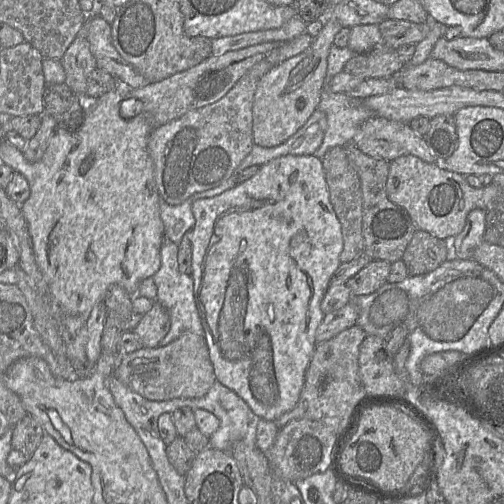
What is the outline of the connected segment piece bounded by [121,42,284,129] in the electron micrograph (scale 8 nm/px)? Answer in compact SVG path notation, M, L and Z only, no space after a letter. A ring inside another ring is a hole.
M265 42L253 46L249 46L246 48L227 51L222 55L210 55L205 60L200 62L199 64L183 70L181 72L177 72L169 77L166 77L157 82L151 82L145 86L139 88L133 88L130 92L131 99L124 99L121 103L121 110L123 112L127 112L127 114L135 114L135 109L133 109L133 104L136 100L141 102L142 112L146 115L147 120L149 121L151 127L153 129L170 122L174 119L177 119L183 116L188 111L201 108L203 106L212 104L222 98L227 91L229 91L235 83L247 73L247 71L258 61L264 59L265 55L277 48L280 44L284 42Z

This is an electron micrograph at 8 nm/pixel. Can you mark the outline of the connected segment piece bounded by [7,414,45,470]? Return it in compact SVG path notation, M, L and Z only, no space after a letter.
M27 414L19 420L13 427L8 465L15 470L24 465L32 457L44 434L42 427L31 415Z

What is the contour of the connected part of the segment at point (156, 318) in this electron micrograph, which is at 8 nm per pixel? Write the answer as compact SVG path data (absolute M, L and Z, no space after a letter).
M155 301L151 310L142 315L133 332L140 339L143 348L157 348L168 333L170 325L167 310Z

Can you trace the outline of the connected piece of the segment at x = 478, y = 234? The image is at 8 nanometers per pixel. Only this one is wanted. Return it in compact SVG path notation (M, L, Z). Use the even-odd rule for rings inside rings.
M476 208L470 211L463 230L454 237L448 237L448 259L472 259L474 250L480 245L485 232L485 210Z

